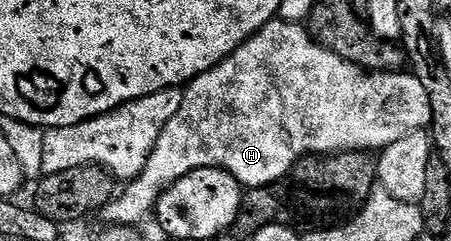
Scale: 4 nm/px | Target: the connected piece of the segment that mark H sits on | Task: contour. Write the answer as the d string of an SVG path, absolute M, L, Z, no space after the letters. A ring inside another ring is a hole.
M278 18L268 22L257 35L248 38L240 48L233 50L233 54L229 54L220 64L205 70L205 74L201 74L191 81L182 89L182 94L181 110L177 110L177 114L173 114L173 118L169 118L165 130L161 130L161 138L157 138L157 146L151 151L147 165L143 167L141 174L130 181L124 187L127 189L124 192L122 189L115 199L103 209L101 216L102 219L107 219L105 221L108 225L142 225L142 220L154 213L155 204L161 198L163 189L170 188L172 184L175 184L181 178L185 178L185 174L189 174L198 168L223 168L229 174L233 174L233 178L237 178L240 186L247 190L266 188L268 184L277 184L279 179L286 176L301 160L316 156L333 156L341 152L366 152L371 154L374 153L374 148L382 150L399 142L406 135L430 129L431 126L429 94L425 94L425 86L421 86L421 82L410 71L372 72L365 68L359 68L356 64L350 64L348 60L341 58L335 52L321 47L303 24L291 24L288 20Z

